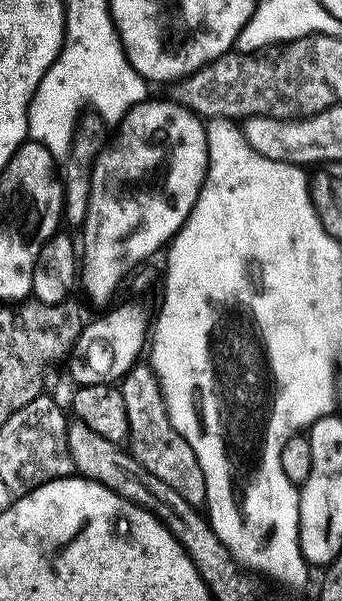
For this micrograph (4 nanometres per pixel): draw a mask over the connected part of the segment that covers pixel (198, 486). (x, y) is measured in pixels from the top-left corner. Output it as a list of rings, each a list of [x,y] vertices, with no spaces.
[[[140,361],[123,376],[118,389],[125,401],[125,411],[129,421],[131,456],[150,475],[157,477],[157,481],[165,481],[165,485],[169,485],[169,489],[173,489],[177,497],[181,497],[193,508],[202,508],[207,501],[207,490],[201,465],[197,465],[197,457],[189,441],[185,441],[185,437],[181,437],[181,433],[177,433],[177,429],[173,429],[169,421],[155,372],[146,362]]]

